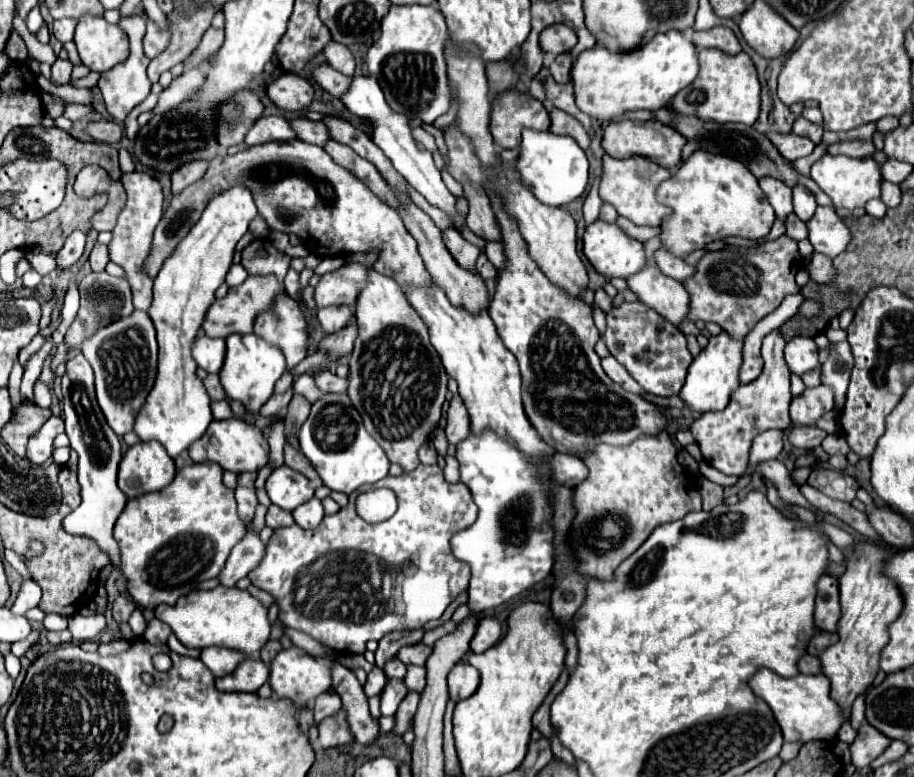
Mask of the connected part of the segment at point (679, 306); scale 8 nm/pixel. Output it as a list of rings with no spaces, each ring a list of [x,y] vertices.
[[[646,264],[642,270],[626,278],[626,282],[640,302],[656,310],[674,326],[684,320],[690,298],[678,280],[662,274],[656,266]]]

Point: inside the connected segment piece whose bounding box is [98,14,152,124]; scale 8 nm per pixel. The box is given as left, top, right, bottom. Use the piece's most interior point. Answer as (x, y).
(126, 85)

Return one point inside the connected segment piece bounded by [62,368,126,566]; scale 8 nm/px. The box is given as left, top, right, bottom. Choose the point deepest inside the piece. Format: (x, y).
(98, 448)

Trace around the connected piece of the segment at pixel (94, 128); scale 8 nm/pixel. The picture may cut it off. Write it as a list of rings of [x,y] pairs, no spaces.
[[[98,120],[98,122],[88,122],[84,126],[84,132],[94,140],[94,142],[106,142],[106,144],[114,144],[120,140],[122,128],[116,122],[106,122],[106,120]]]

